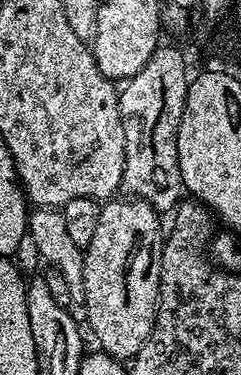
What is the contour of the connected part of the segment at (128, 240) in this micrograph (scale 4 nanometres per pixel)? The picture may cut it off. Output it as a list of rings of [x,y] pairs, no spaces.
[[[110,199],[101,205],[95,235],[83,251],[83,302],[89,329],[98,341],[100,352],[116,359],[132,359],[147,343],[157,318],[157,302],[161,300],[161,247],[163,229],[158,210],[145,201]]]

